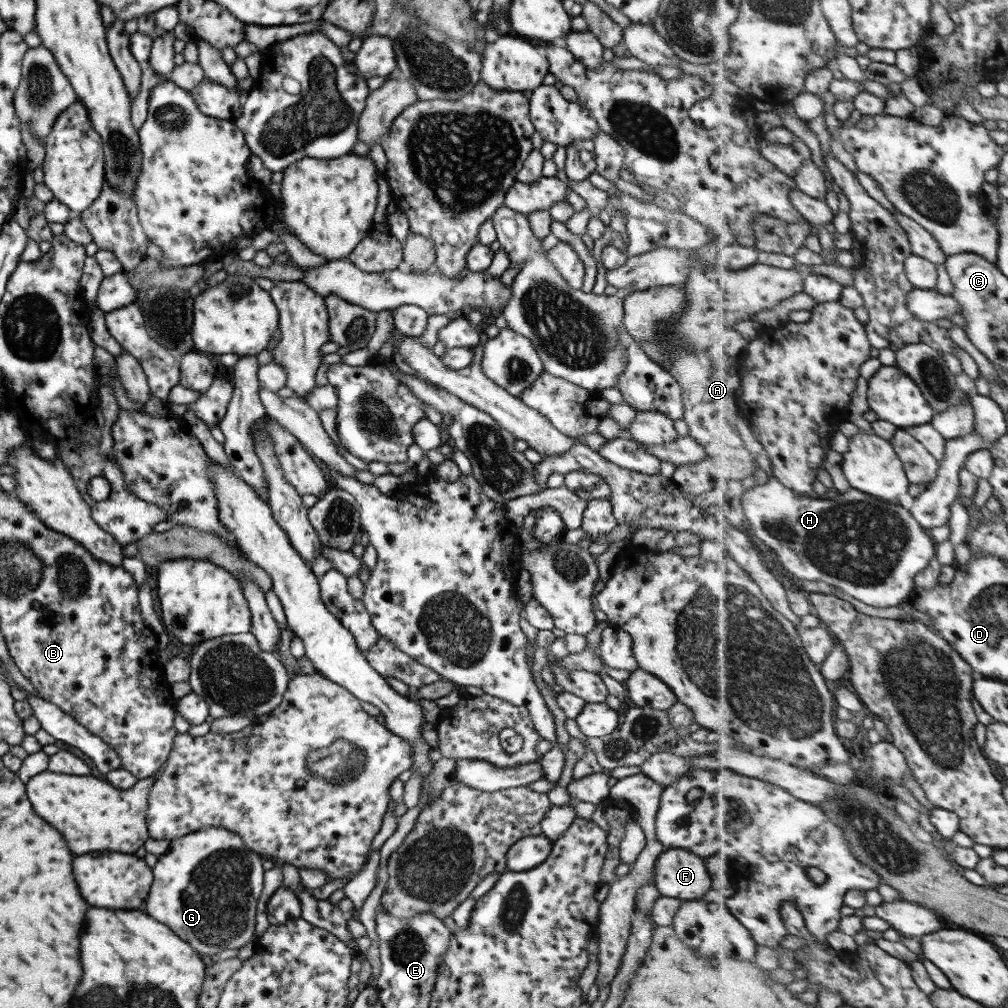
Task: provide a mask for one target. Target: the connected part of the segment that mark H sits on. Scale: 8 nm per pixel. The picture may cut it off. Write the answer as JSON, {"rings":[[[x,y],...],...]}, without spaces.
{"rings":[[[773,475],[768,484],[747,490],[743,504],[749,520],[747,528],[773,549],[782,568],[803,580],[826,581],[870,606],[900,606],[916,588],[916,576],[930,568],[938,554],[938,543],[911,509],[853,487],[835,498],[822,499],[799,494]]]}

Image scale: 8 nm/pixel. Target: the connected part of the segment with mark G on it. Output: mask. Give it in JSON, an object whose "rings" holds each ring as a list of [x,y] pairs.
{"rings":[[[208,826],[182,838],[175,838],[152,870],[154,882],[146,900],[146,912],[154,920],[174,930],[194,951],[208,960],[224,950],[239,949],[253,940],[258,898],[264,884],[263,860],[254,850],[246,848],[238,834],[222,826]]]}

